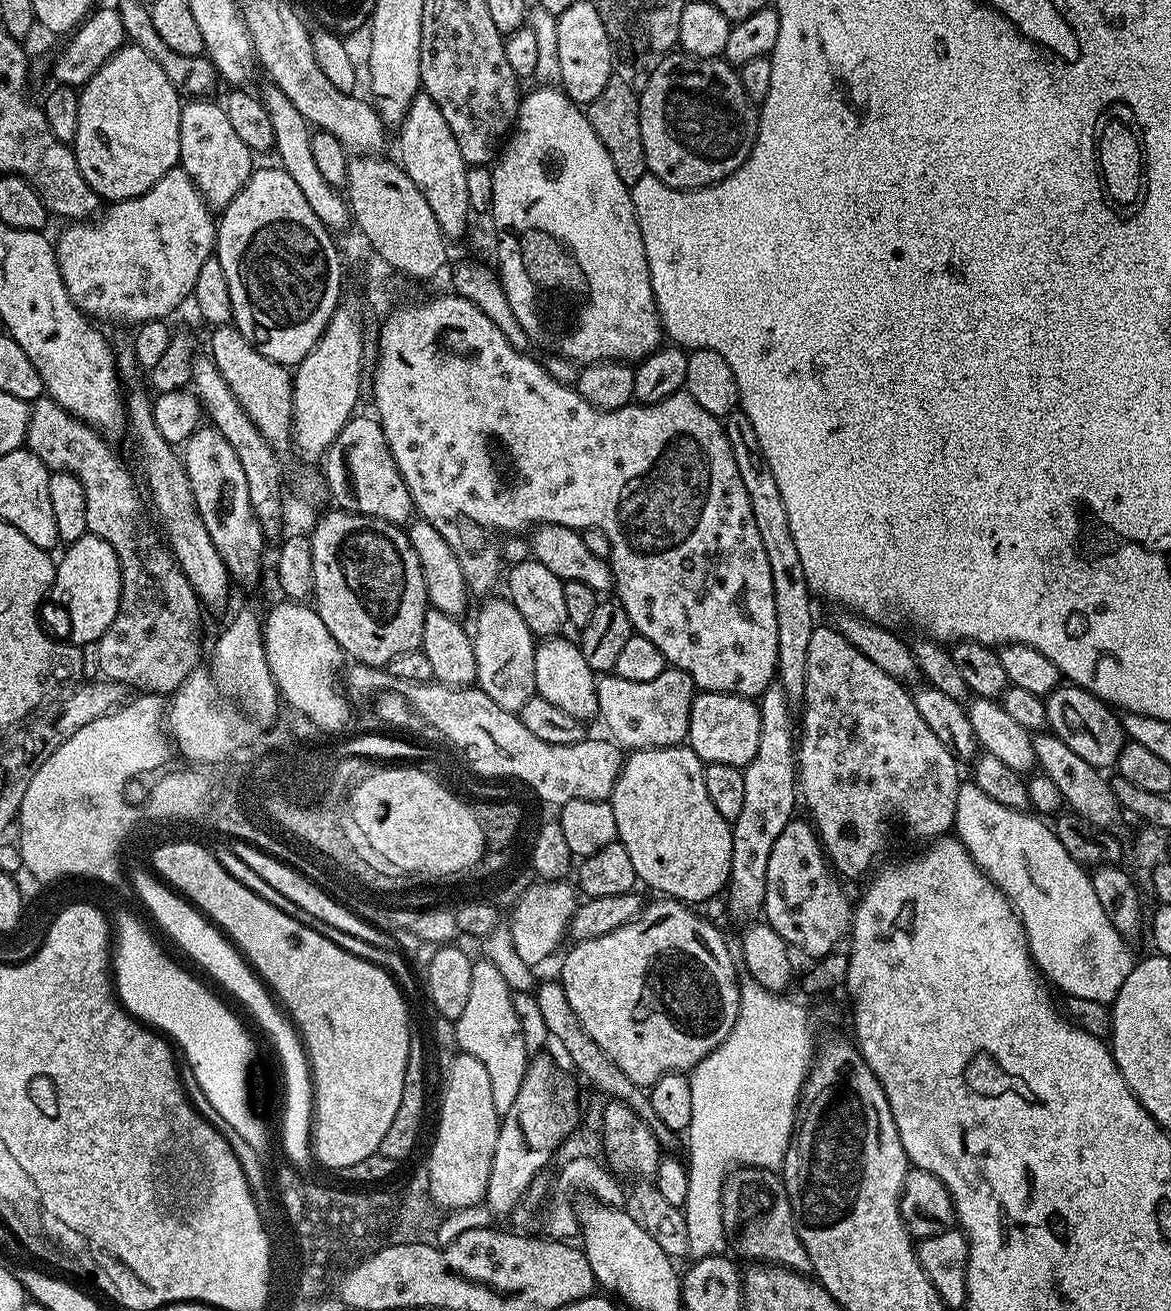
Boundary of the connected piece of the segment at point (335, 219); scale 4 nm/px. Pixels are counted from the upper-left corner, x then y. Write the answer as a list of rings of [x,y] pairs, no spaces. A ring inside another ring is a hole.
[[[268,82],[265,85],[262,103],[270,118],[270,126],[274,126],[274,152],[280,155],[279,167],[283,168],[286,174],[290,174],[290,178],[294,178],[296,185],[302,189],[302,195],[306,197],[306,202],[310,202],[310,210],[314,210],[314,214],[318,214],[320,221],[328,227],[328,231],[339,234],[344,227],[349,227],[350,224],[345,193],[339,188],[330,186],[330,182],[326,182],[326,178],[322,178],[322,173],[318,170],[318,165],[314,162],[310,150],[313,129],[308,120],[302,118],[302,114],[298,114],[298,110],[294,110],[294,102],[290,102],[290,98],[286,98],[286,94],[282,94],[282,90],[278,90],[276,84]]]

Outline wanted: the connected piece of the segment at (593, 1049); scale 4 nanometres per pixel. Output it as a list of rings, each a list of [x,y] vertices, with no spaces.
[[[552,978],[545,984],[544,981],[537,983],[534,989],[535,996],[536,1008],[540,1011],[540,1020],[544,1023],[545,1030],[560,1043],[560,1048],[568,1055],[569,1062],[604,1095],[604,1098],[621,1100],[629,1104],[643,1118],[646,1126],[650,1126],[650,1130],[656,1136],[656,1141],[661,1146],[668,1146],[668,1143],[674,1140],[674,1134],[666,1126],[662,1126],[662,1122],[658,1122],[654,1114],[651,1095],[641,1085],[630,1082],[630,1078],[626,1078],[626,1074],[622,1074],[622,1070],[614,1066],[614,1058],[610,1058],[606,1050],[602,1050],[602,1046],[598,1046],[594,1038],[590,1038],[590,1034],[586,1034],[582,1022],[578,1022],[578,1014],[574,1014],[574,1009],[570,1007],[566,990],[561,986],[559,979]]]

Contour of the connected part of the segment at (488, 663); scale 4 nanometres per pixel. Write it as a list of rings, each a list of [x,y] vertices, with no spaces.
[[[485,599],[481,603],[485,604],[476,616],[476,632],[474,628],[471,633],[474,658],[478,662],[476,684],[490,698],[494,698],[502,710],[518,714],[522,706],[526,706],[526,702],[530,702],[530,698],[536,695],[534,654],[538,640],[511,600],[492,599]]]

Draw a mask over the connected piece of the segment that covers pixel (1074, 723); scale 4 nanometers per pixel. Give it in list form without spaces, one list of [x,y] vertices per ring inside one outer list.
[[[1075,686],[1055,688],[1046,697],[1044,705],[1048,728],[1055,736],[1062,738],[1062,742],[1066,742],[1078,758],[1101,770],[1111,769],[1115,765],[1124,749],[1126,737],[1121,717],[1109,705],[1086,689]]]

